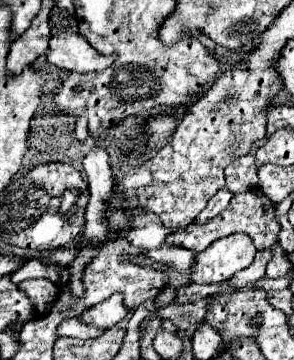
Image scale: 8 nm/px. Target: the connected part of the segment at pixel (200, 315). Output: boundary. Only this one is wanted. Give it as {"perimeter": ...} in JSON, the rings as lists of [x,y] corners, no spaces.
{"perimeter":[[[207,300],[187,302],[187,304],[169,302],[161,310],[157,310],[157,318],[159,320],[167,320],[169,318],[179,330],[187,330],[189,326],[193,326],[199,320],[205,318],[205,310],[207,310]]]}

